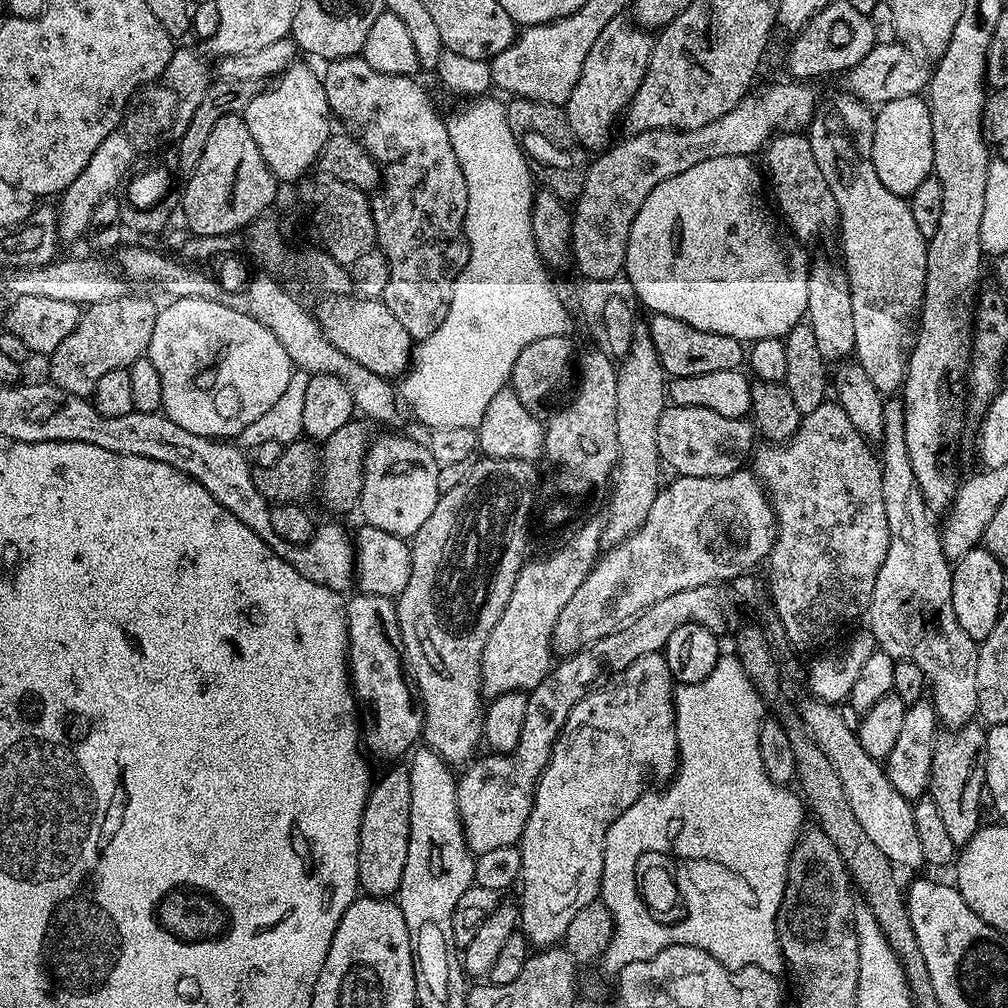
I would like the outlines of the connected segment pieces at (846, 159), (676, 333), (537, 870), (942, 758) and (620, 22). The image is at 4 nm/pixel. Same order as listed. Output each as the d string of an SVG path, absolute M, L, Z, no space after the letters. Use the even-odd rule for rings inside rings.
M851 94L844 96L828 96L819 101L816 112L812 116L812 122L806 129L806 135L810 142L810 150L814 150L814 159L818 162L818 170L822 170L822 178L826 178L826 186L830 186L830 194L834 194L834 202L840 211L838 221L838 233L844 239L844 260L842 267L848 273L848 285L850 286L850 302L854 306L854 344L856 350L854 353L855 363L866 370L866 375L870 377L870 382L882 394L896 394L904 387L904 376L908 372L908 355L912 353L912 346L916 342L916 333L918 331L918 317L920 315L920 305L924 303L924 283L926 282L926 254L928 253L928 240L918 230L914 222L914 214L909 201L903 196L896 196L886 186L882 186L882 181L878 179L878 170L874 170L872 161L872 139L874 138L874 112L863 100L856 99Z
M653 315L651 319L646 324L650 338L653 339L658 361L669 377L690 378L698 374L715 374L718 370L737 370L745 363L746 348L739 340L724 334L700 332L669 316Z
M661 653L642 654L607 688L596 689L570 710L570 718L566 718L566 726L562 726L548 765L536 784L530 818L518 845L522 854L519 883L524 884L524 897L518 903L518 924L529 945L537 949L559 945L570 926L570 918L599 897L606 832L618 814L645 791L644 779L651 772L671 777L677 763L674 681Z
M969 722L959 730L948 730L945 733L945 736L943 733L937 739L936 753L932 759L930 799L934 802L934 806L938 806L938 814L946 826L946 831L950 834L950 842L965 846L982 827L980 792L976 788L968 787L972 784L972 771L975 768L977 771L978 768L978 757L984 751L986 732L979 723Z
M624 14L616 16L610 26L598 34L590 54L586 54L586 66L582 66L582 74L578 74L578 82L566 105L570 130L585 150L609 147L613 139L612 127L623 117L638 86L646 83L650 72L648 63L654 43L653 33L626 17Z

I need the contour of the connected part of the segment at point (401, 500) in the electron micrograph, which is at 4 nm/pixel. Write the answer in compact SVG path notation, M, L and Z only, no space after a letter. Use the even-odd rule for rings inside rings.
M384 436L369 443L363 461L364 481L358 505L359 515L364 515L363 523L378 526L378 530L386 530L386 534L398 536L403 532L405 537L414 538L430 514L434 514L434 506L442 495L438 486L441 467L434 462L431 447L404 436ZM399 512L404 512L404 529L392 524L391 516Z

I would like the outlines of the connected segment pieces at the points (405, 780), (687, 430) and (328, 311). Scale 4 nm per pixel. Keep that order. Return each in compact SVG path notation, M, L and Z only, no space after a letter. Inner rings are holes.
M407 767L392 768L371 785L362 814L358 842L358 874L361 889L367 895L393 897L400 888L402 870L410 846L410 774Z
M668 406L665 407L664 413L658 419L657 446L660 459L667 467L669 464L673 468L673 473L681 476L718 478L739 472L747 465L744 464L747 460L749 463L757 444L758 433L755 423L742 416L725 418L722 414L714 414L714 410L706 410L698 406Z
M328 294L323 298L325 300L314 308L314 317L324 337L342 350L346 358L385 378L400 378L407 373L414 341L410 334L406 334L402 322L398 322L398 318L394 318L391 310L384 305L383 299L355 298L350 294Z

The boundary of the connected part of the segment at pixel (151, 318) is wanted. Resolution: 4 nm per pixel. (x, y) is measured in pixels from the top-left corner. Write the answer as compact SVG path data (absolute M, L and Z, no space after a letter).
M121 294L113 299L105 300L102 304L91 305L87 309L86 315L81 319L80 325L74 330L74 334L70 338L66 338L66 342L62 342L62 346L58 346L58 350L54 350L50 357L50 363L48 372L50 375L51 383L57 384L63 392L69 392L75 396L83 396L85 398L91 397L92 391L96 388L98 378L102 378L102 374L110 374L110 370L118 370L119 368L129 369L135 360L141 359L147 353L150 346L150 340L154 338L154 328L156 322L156 315L158 313L158 304L155 304L152 300L147 300L144 296L127 296L127 294Z

